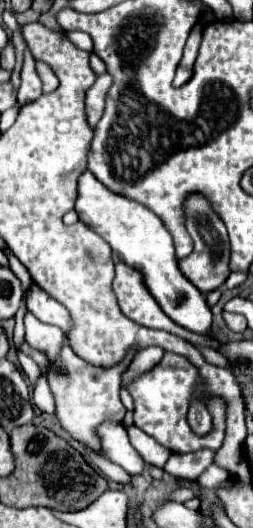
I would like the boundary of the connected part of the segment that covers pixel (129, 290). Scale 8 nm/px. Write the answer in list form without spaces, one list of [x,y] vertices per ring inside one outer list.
[[[119,261],[115,265],[115,279],[113,279],[113,291],[117,295],[119,307],[121,311],[145,325],[145,327],[155,327],[155,329],[165,329],[173,335],[179,335],[183,339],[187,339],[193,345],[201,345],[201,347],[209,347],[209,349],[217,349],[217,343],[211,341],[209,337],[185,331],[183,327],[177,327],[177,323],[173,323],[157,305],[157,301],[151,297],[151,293],[145,289],[143,277],[141,273],[133,271],[131,267],[127,267],[123,261]]]

